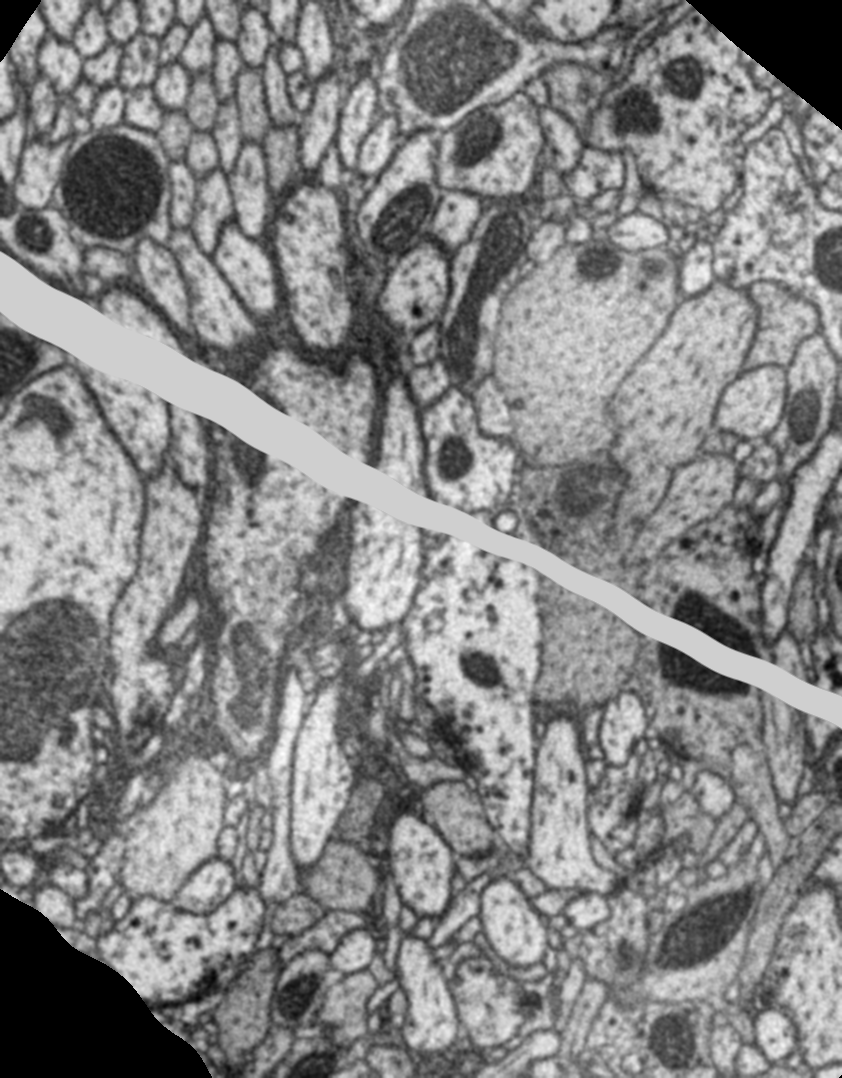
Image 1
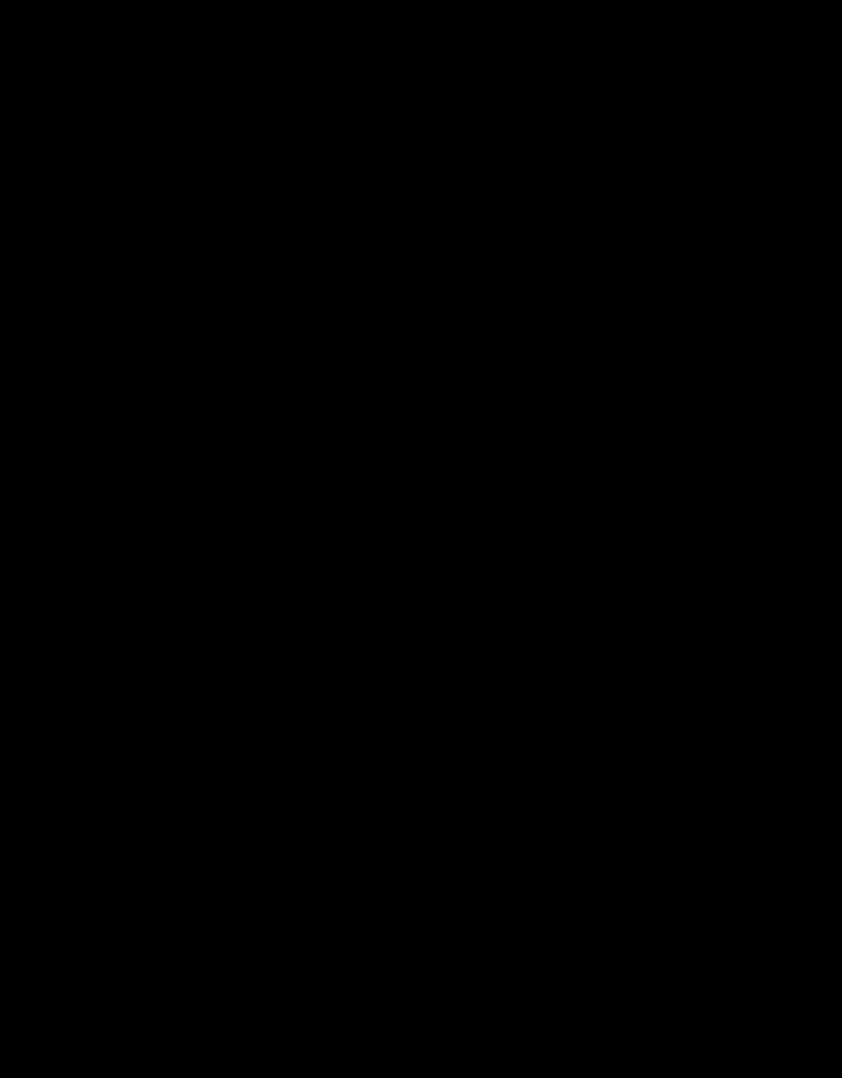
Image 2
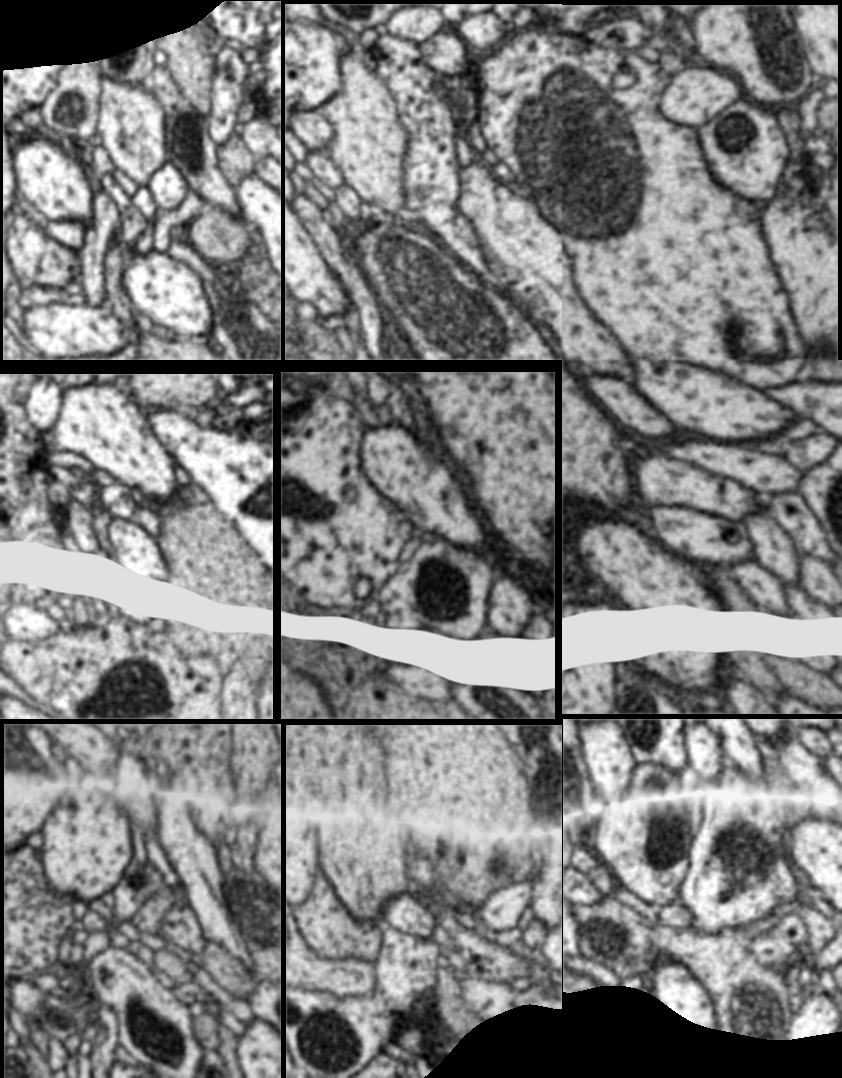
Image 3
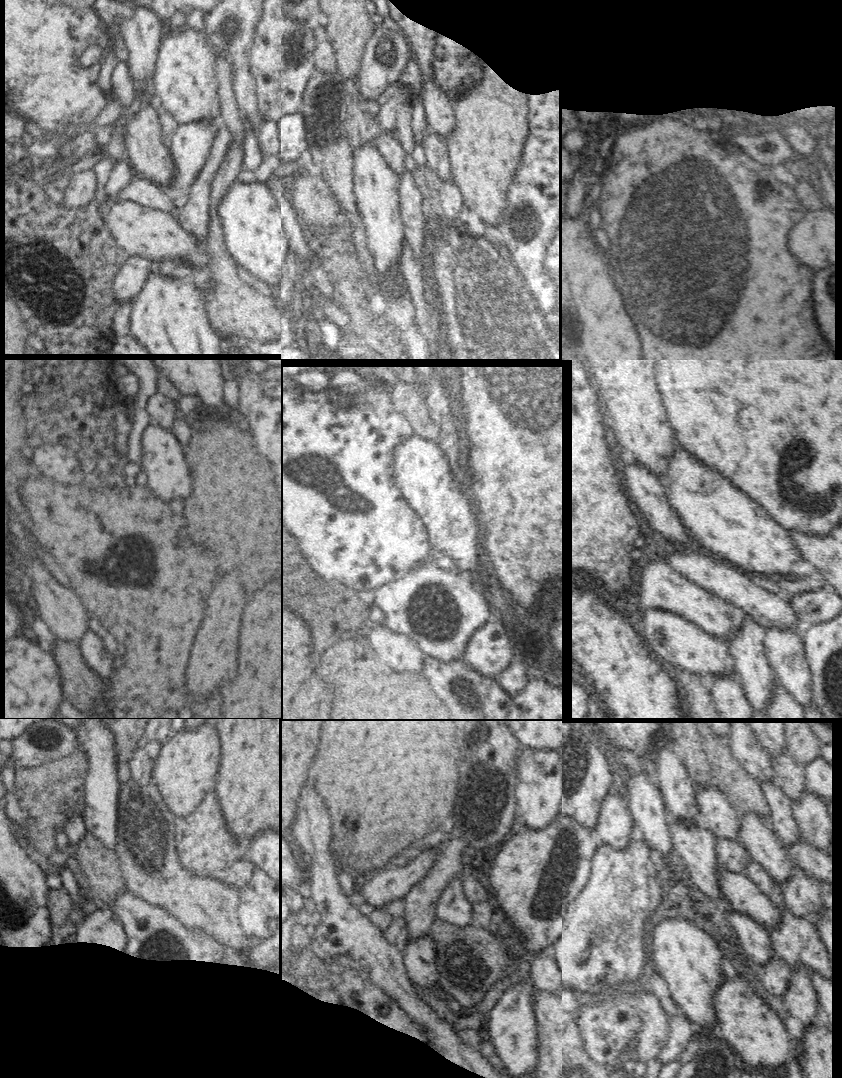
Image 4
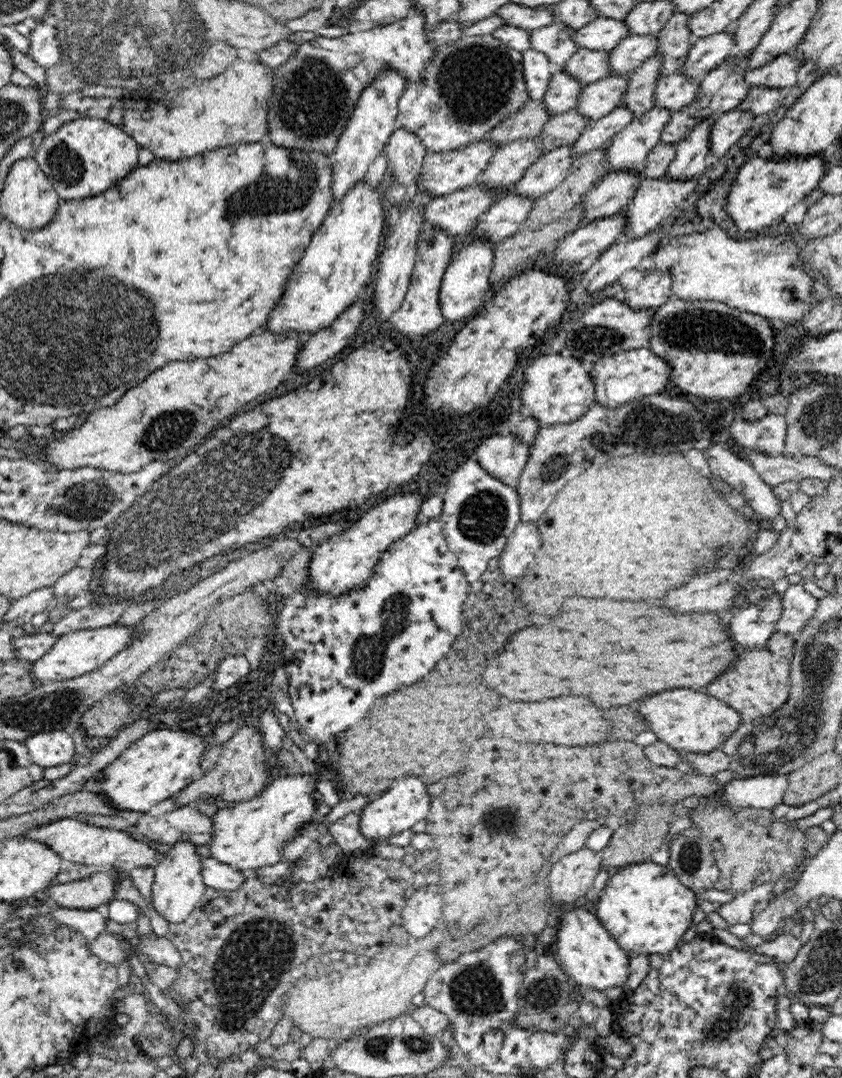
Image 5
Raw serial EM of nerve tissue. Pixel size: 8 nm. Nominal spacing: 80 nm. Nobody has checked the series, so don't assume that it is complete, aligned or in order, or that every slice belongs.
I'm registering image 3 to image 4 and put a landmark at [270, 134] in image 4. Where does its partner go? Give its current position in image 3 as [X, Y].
[143, 194]

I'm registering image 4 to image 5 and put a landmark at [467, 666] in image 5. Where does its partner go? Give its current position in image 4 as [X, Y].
[289, 566]

